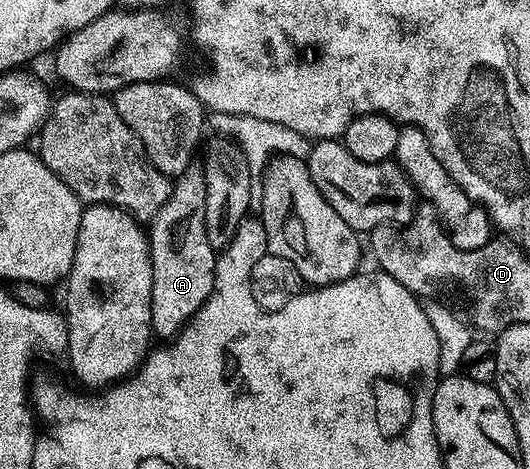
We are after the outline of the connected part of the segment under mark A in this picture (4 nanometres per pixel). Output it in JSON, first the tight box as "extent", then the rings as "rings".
{"extent":[148,164,216,340],"rings":[[[192,164],[173,179],[170,199],[149,223],[148,241],[152,264],[152,324],[153,337],[174,340],[201,306],[210,299],[214,283],[216,251],[208,240],[204,208],[206,181],[201,165]]]}

